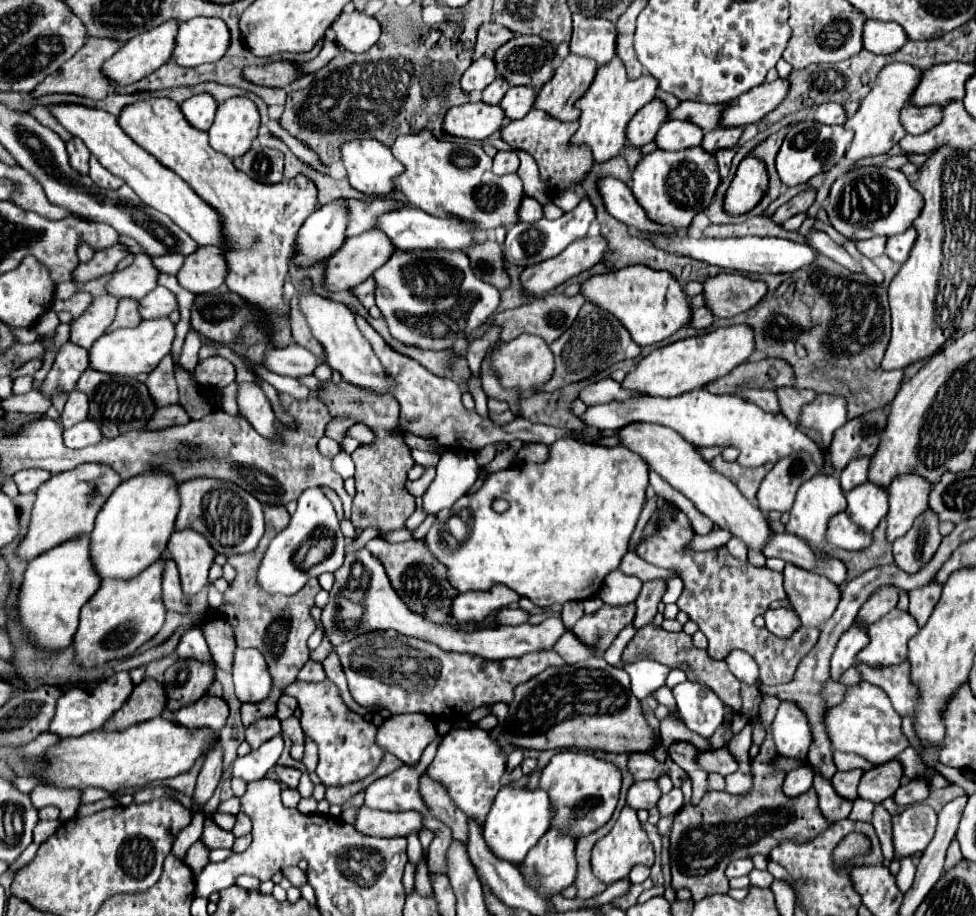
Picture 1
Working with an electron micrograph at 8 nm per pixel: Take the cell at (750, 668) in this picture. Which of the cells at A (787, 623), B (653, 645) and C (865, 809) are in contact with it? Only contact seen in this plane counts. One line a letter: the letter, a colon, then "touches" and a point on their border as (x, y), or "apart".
A: apart
B: touches (732, 672)
C: apart

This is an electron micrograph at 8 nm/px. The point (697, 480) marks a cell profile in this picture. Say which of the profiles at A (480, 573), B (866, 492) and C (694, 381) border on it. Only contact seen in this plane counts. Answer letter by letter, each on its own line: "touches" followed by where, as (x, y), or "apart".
A: touches (635, 452)
B: apart
C: apart

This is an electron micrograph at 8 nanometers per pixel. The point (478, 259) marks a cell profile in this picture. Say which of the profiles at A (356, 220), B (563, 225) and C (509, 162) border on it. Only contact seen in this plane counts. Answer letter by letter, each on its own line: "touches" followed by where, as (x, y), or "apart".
A: apart
B: touches (501, 254)
C: apart

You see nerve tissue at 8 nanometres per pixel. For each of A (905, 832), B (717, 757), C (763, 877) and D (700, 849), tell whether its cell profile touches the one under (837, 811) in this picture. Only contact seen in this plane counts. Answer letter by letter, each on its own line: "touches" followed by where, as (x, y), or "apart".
A: apart
B: apart
C: apart
D: touches (817, 806)

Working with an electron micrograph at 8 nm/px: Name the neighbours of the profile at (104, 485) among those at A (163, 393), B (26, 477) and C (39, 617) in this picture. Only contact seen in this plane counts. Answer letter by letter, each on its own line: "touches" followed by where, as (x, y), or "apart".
A: apart
B: touches (42, 483)
C: touches (58, 545)

